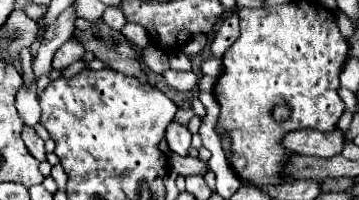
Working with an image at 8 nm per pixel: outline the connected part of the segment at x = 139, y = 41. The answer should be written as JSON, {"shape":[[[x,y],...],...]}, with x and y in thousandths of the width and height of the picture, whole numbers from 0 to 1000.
{"shape":[[[354,110],[354,120],[337,140],[337,160],[343,160],[343,180],[348,180],[359,210],[370,210],[382,240],[409,240],[409,230],[421,220],[415,170],[409,170],[393,130],[382,130],[382,120]]]}

